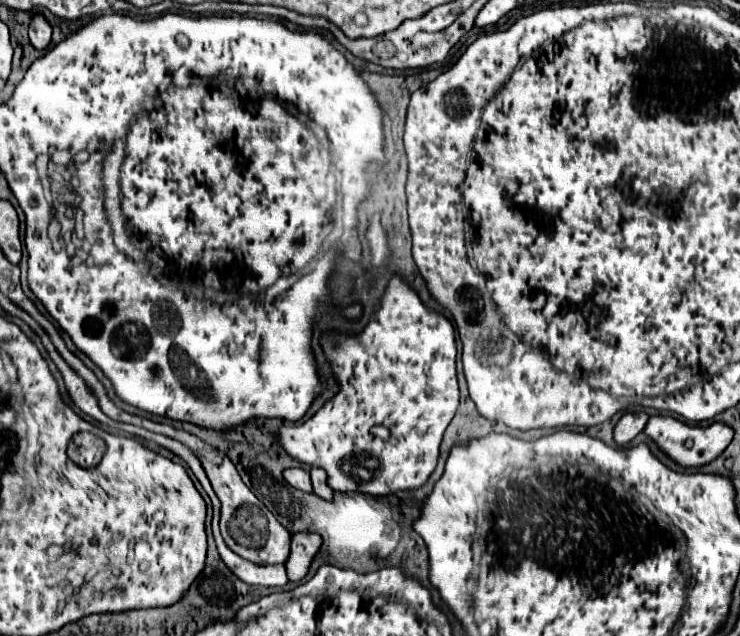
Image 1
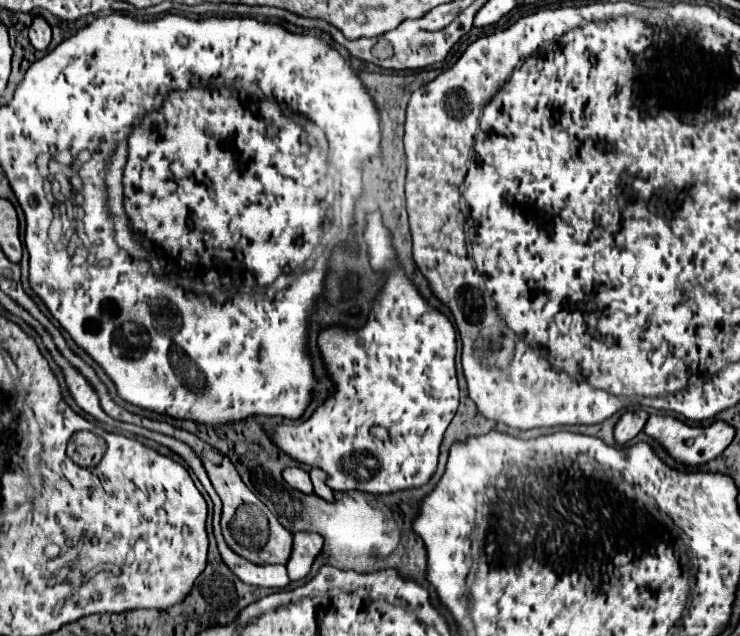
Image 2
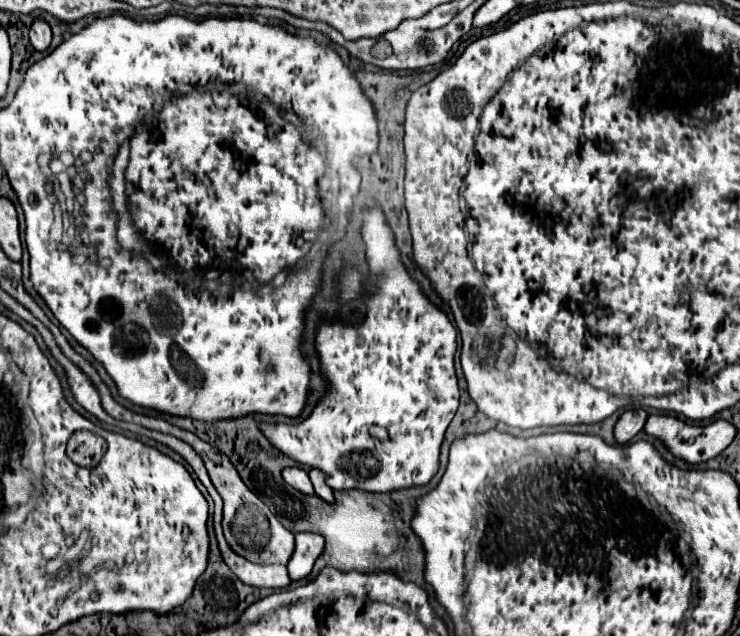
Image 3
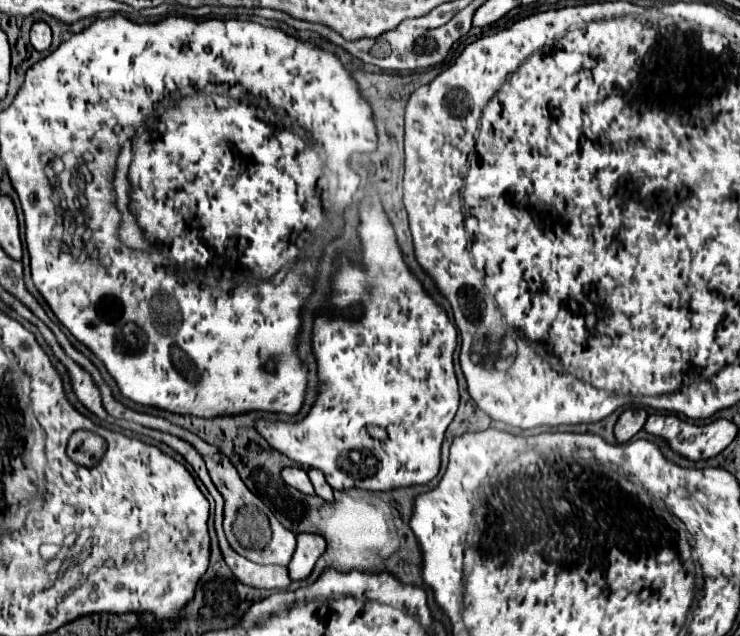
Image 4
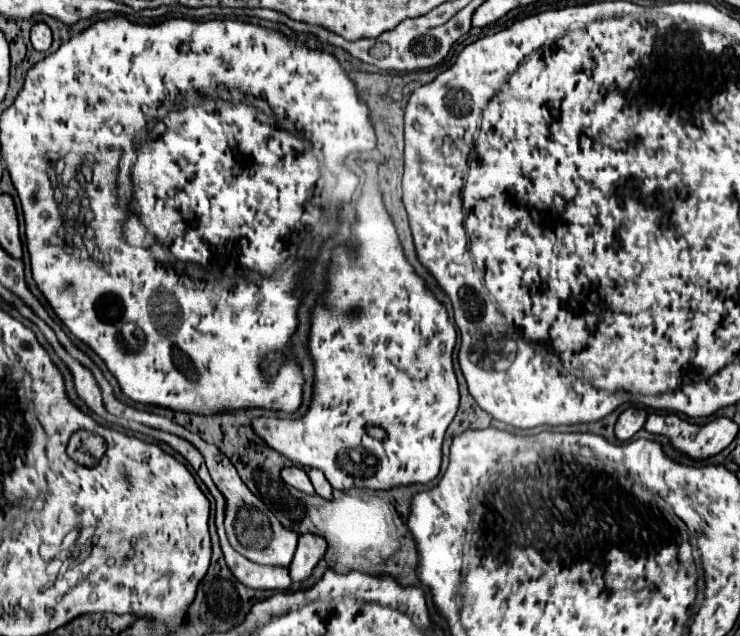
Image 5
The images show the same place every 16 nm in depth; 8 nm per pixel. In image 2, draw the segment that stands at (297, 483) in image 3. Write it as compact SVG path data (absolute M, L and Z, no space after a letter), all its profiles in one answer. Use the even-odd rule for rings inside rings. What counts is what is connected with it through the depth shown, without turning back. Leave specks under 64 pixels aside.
M286 468L286 470L282 472L282 476L284 476L284 480L286 480L292 488L296 488L296 490L300 490L300 492L304 492L304 494L312 494L312 492L314 492L314 490L312 490L310 476L308 476L306 470L302 470L302 468Z

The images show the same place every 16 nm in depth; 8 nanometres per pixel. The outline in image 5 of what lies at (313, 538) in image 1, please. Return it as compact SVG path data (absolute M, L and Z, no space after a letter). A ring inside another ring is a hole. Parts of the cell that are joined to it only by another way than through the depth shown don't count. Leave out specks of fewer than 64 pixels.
M300 534L296 556L290 564L290 576L294 582L304 582L312 576L316 564L326 552L326 540L314 534Z

